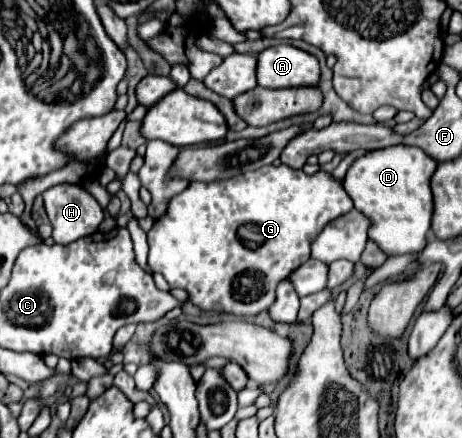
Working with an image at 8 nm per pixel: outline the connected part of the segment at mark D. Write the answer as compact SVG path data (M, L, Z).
M389 146L375 150L351 164L345 174L345 190L355 202L355 208L373 220L369 238L391 258L399 254L419 254L427 246L427 232L433 218L431 176L437 170L437 160L427 156L417 146Z

